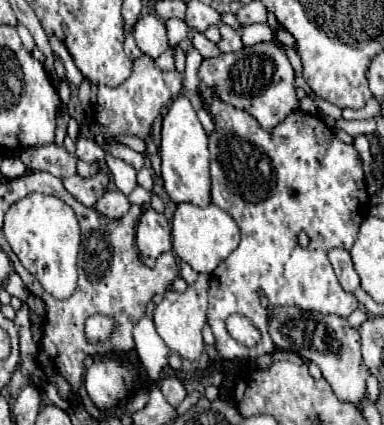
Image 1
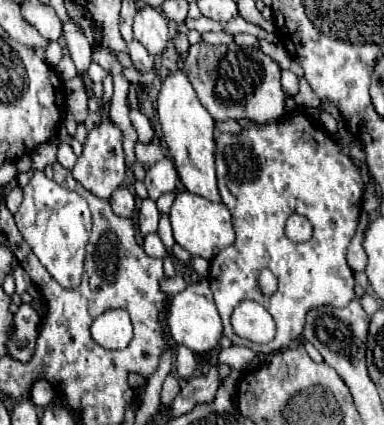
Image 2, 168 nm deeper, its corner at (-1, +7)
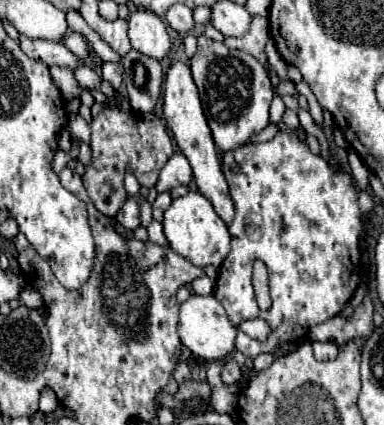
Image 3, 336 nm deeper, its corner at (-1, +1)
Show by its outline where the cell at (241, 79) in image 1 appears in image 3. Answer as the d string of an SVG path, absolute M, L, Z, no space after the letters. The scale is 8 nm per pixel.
M199 35L197 43L199 49L191 59L191 71L199 89L205 119L219 151L233 151L247 145L251 135L269 125L269 103L273 99L271 81L263 65L253 55L231 51L223 43L207 39L205 35Z

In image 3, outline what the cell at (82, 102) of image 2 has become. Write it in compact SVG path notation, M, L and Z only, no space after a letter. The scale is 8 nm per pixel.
M75 115L73 119L69 119L67 131L73 135L73 139L79 139L79 141L89 143L89 137L91 137L91 133L89 133L89 123L87 123L81 115Z

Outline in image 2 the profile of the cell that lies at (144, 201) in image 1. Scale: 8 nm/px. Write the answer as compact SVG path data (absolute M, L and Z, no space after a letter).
M169 157L157 161L153 167L147 169L143 183L147 187L149 199L153 199L153 201L163 193L173 191L177 187L177 171L175 171L173 161Z

